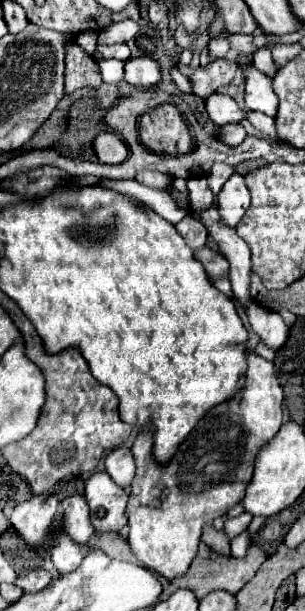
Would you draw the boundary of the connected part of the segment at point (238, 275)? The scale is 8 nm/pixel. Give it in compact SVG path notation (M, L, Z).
M216 206L204 210L200 214L200 220L206 224L210 236L216 240L216 244L220 246L220 252L226 256L226 260L230 262L230 282L232 282L232 292L234 292L234 300L246 310L246 306L250 302L254 302L250 298L250 274L252 274L252 266L250 266L250 248L246 246L246 242L234 232L234 228L222 226L220 224L220 216Z

